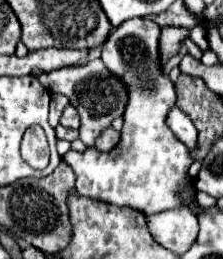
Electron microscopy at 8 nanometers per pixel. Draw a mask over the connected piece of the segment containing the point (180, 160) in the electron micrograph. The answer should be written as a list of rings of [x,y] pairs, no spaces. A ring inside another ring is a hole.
[[[127,19],[123,21],[111,35],[107,37],[103,45],[101,59],[111,69],[111,73],[119,75],[127,87],[131,87],[131,99],[127,103],[127,111],[123,115],[123,131],[121,131],[121,141],[117,143],[115,149],[101,153],[97,149],[87,149],[85,153],[79,151],[69,151],[63,161],[71,163],[75,175],[77,175],[77,193],[89,199],[101,199],[103,203],[119,205],[119,207],[133,207],[145,215],[151,213],[161,213],[163,209],[175,209],[181,207],[177,189],[187,183],[187,169],[193,163],[189,149],[175,137],[175,133],[167,127],[165,119],[169,109],[175,105],[175,87],[169,81],[169,77],[159,71],[159,25],[151,19]]]

